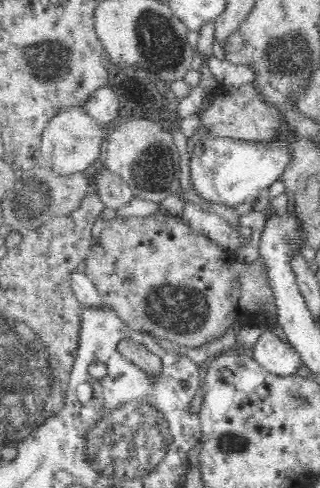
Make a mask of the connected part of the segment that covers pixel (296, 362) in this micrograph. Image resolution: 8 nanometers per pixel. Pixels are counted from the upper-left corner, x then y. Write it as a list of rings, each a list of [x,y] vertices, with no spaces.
[[[267,329],[249,355],[265,371],[277,376],[295,375],[302,361],[297,350],[274,329]]]

